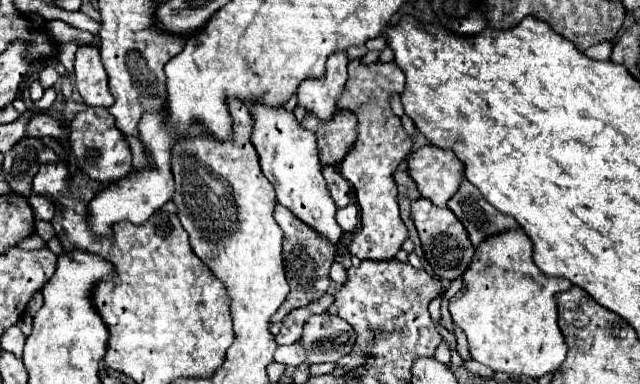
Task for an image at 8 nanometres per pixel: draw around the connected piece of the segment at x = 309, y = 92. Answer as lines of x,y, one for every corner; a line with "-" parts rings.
337,52
331,54
327,60
325,74
321,78
307,78
307,82
301,82
299,86
299,104
315,112
321,122
329,122
335,114
337,100
345,88
347,82
347,54

